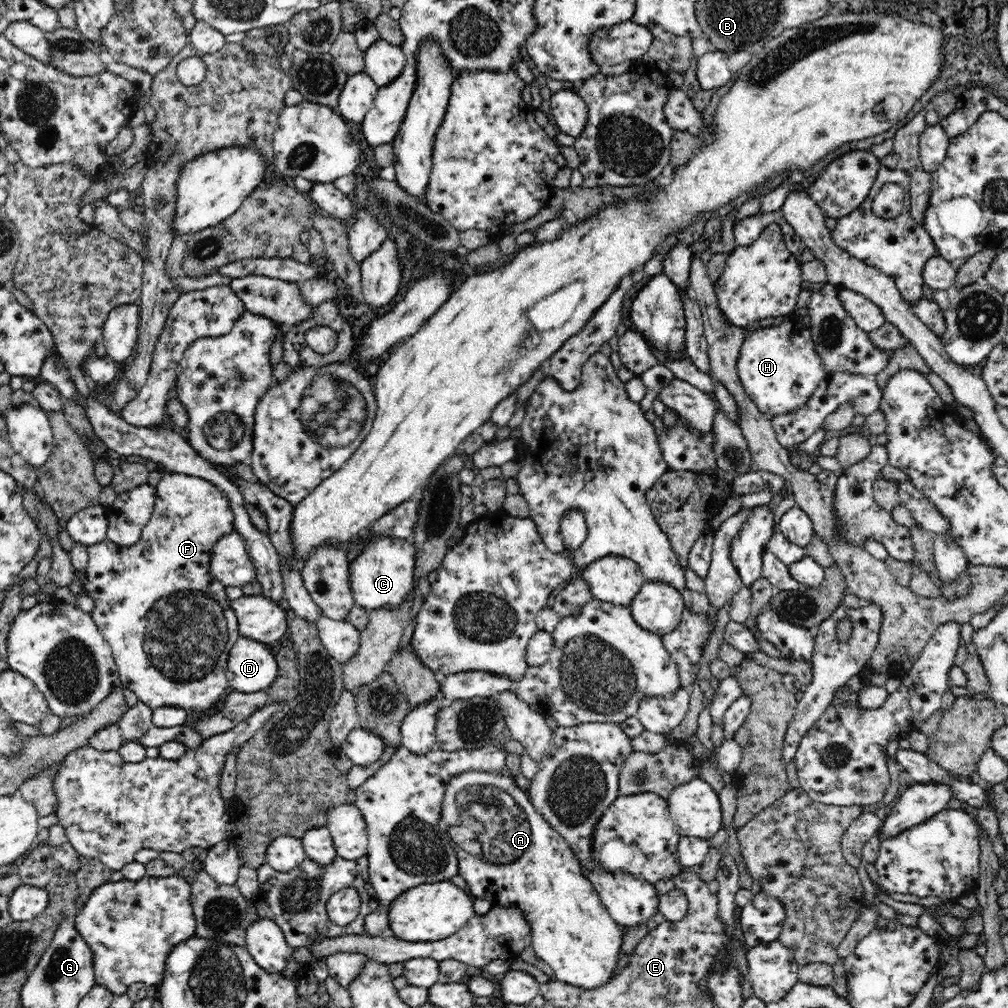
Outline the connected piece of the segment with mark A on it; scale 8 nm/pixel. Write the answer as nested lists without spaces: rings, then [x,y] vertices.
[[[484,771],[458,773],[446,787],[439,825],[455,844],[459,875],[467,882],[469,894],[489,900],[493,906],[517,906],[530,927],[531,946],[537,956],[552,968],[556,980],[593,989],[606,984],[615,975],[613,972],[620,955],[623,927],[612,919],[602,904],[570,845],[536,811],[520,778],[512,777],[507,772],[496,775]]]

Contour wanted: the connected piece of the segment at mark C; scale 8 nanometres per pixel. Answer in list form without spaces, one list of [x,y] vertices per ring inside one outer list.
[[[374,535],[363,544],[361,553],[349,563],[350,589],[356,605],[366,611],[398,609],[415,592],[416,547],[411,540]]]

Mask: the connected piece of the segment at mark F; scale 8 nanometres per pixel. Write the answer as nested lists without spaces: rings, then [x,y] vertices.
[[[178,473],[163,474],[161,480],[155,486],[155,491],[156,498],[152,516],[148,524],[142,527],[140,538],[132,546],[118,545],[118,543],[114,543],[107,538],[98,542],[98,544],[87,547],[89,559],[85,566],[86,582],[84,582],[83,592],[94,600],[94,607],[96,608],[94,608],[91,618],[100,629],[103,638],[112,648],[122,688],[132,690],[142,704],[150,706],[152,709],[176,706],[177,708],[184,708],[188,713],[191,711],[210,711],[210,708],[216,702],[220,702],[222,694],[226,692],[226,688],[229,686],[228,676],[226,676],[227,660],[230,650],[241,636],[238,631],[238,620],[231,606],[233,601],[226,595],[227,587],[221,584],[210,571],[210,560],[212,560],[214,546],[216,546],[218,538],[222,538],[222,536],[235,530],[235,518],[229,503],[229,497],[211,482],[197,476]]]

